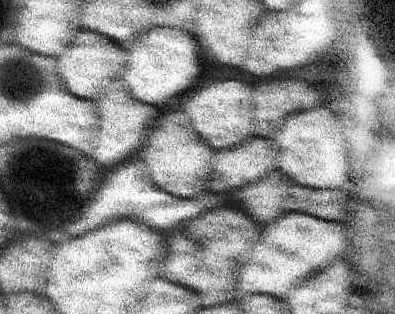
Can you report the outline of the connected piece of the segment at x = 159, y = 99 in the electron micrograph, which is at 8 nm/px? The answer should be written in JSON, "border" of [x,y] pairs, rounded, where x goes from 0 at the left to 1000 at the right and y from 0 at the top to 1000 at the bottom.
{"border":[[[387,86],[332,150],[332,220],[316,220],[316,264],[347,322],[423,334],[438,309],[473,290],[504,239],[504,156],[484,105],[428,86]]]}

